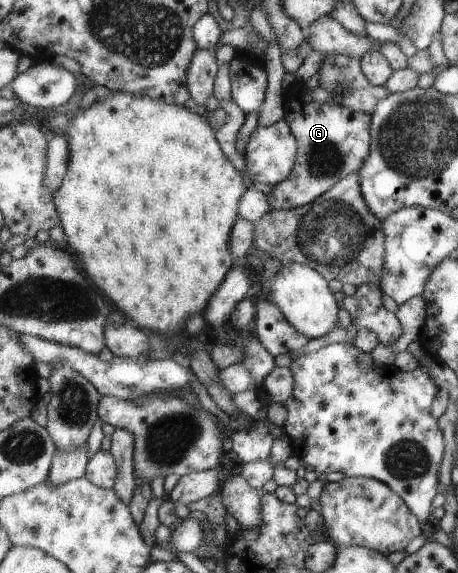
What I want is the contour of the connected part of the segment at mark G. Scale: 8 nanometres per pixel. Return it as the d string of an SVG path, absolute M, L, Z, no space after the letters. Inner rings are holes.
M287 98L285 119L298 140L298 155L291 174L279 184L273 186L267 194L268 201L273 209L294 209L312 203L340 180L346 179L350 174L356 173L365 164L370 155L374 142L372 137L372 116L365 111L358 111L348 106L327 101L320 103L311 98Z

